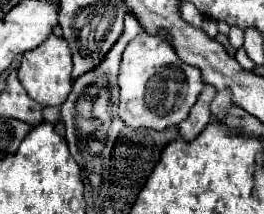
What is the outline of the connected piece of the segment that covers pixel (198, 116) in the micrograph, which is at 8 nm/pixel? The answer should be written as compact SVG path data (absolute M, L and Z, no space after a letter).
M205 85L203 93L201 93L201 97L199 97L197 105L193 105L193 109L191 109L189 117L177 125L179 135L181 135L181 139L183 139L183 141L193 141L193 139L195 139L195 137L205 129L205 125L209 125L209 123L211 123L209 101L211 101L211 97L213 97L215 93L217 93L215 89L211 89L209 85Z

